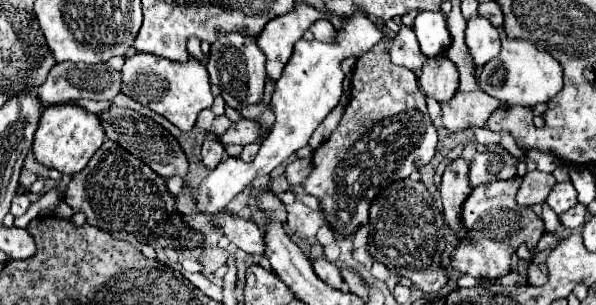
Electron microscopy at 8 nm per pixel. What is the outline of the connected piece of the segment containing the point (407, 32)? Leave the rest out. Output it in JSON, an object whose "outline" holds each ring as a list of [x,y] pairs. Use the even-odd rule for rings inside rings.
{"outline":[[[402,25],[398,37],[392,39],[390,57],[392,57],[394,65],[408,67],[410,71],[422,69],[424,61],[430,61],[430,57],[424,57],[424,53],[420,53],[420,45],[416,41],[414,29],[406,27],[406,25]]]}

